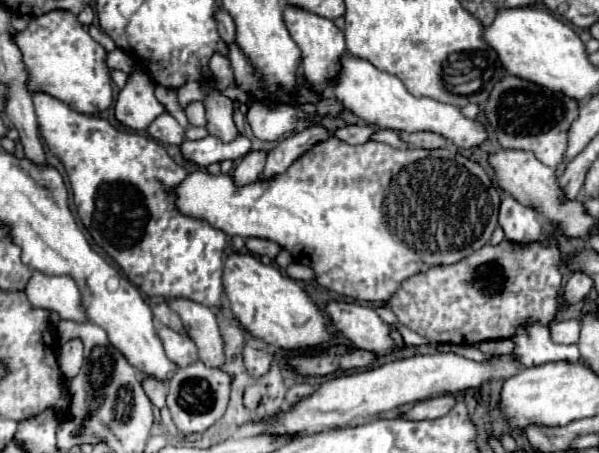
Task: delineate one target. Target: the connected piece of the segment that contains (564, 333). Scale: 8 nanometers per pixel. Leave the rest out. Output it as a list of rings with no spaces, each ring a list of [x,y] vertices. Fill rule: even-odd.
[[[565,320],[559,324],[551,324],[551,338],[557,344],[577,344],[579,322],[577,320]]]

